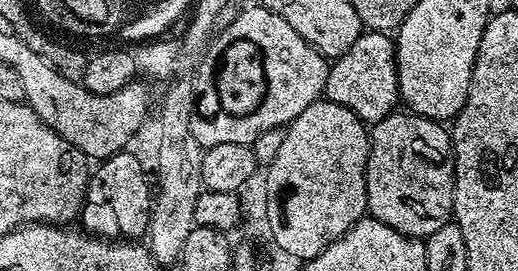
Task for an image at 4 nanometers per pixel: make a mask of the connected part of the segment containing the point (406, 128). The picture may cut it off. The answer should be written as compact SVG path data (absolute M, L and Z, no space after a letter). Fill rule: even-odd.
M406 113L407 115L399 114L389 114L380 123L374 124L370 128L367 145L367 210L370 218L397 229L403 235L426 237L437 233L437 229L441 229L441 225L452 222L453 208L455 206L455 151L451 147L450 130L440 120L427 119L424 115L416 115L414 113Z

